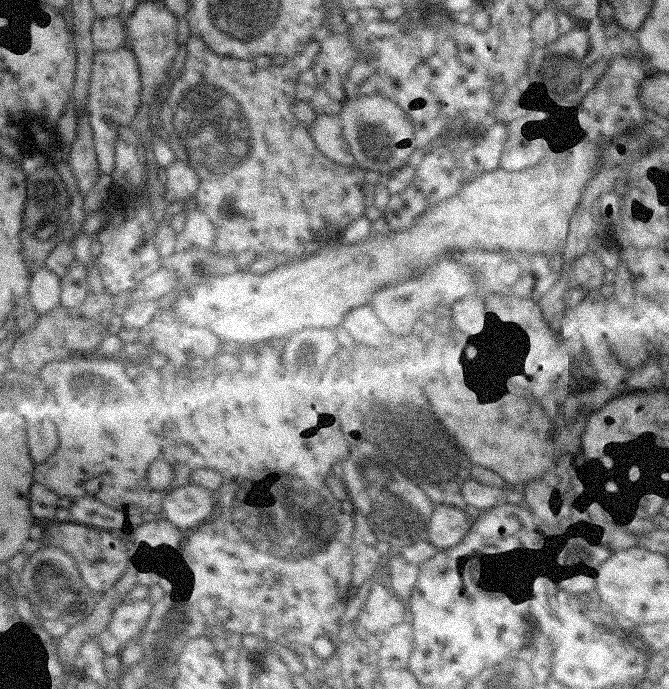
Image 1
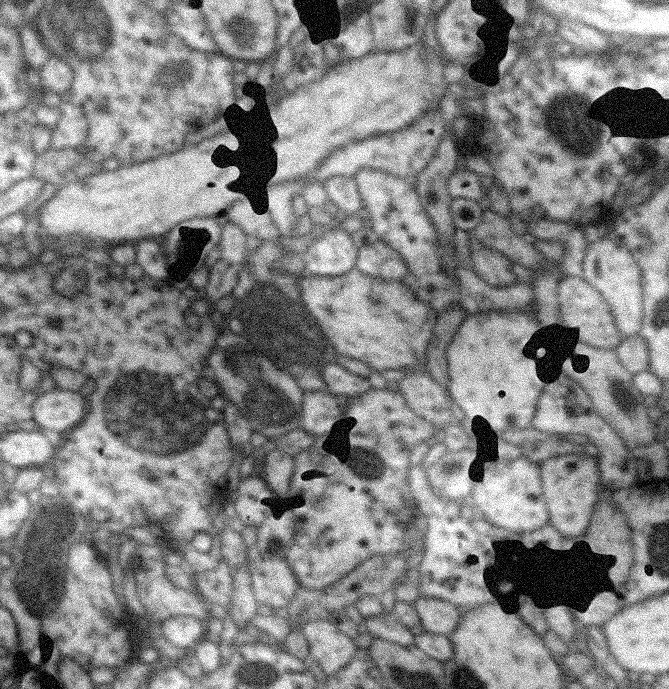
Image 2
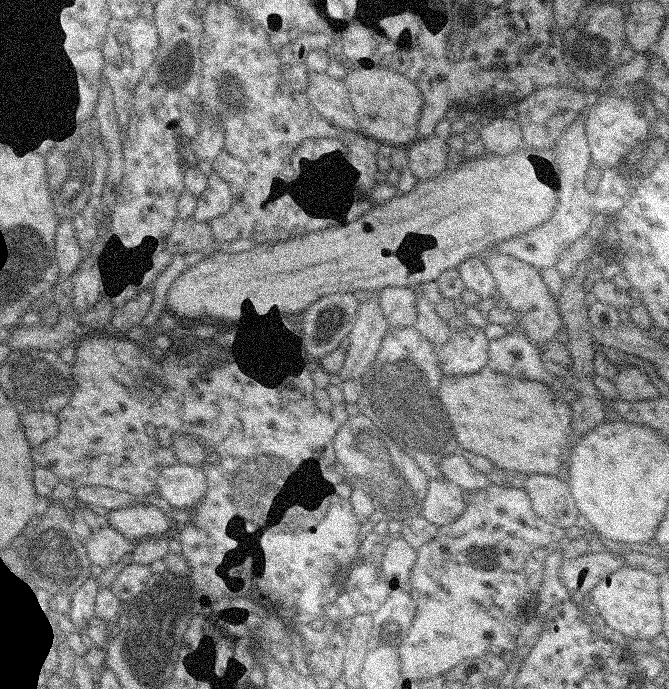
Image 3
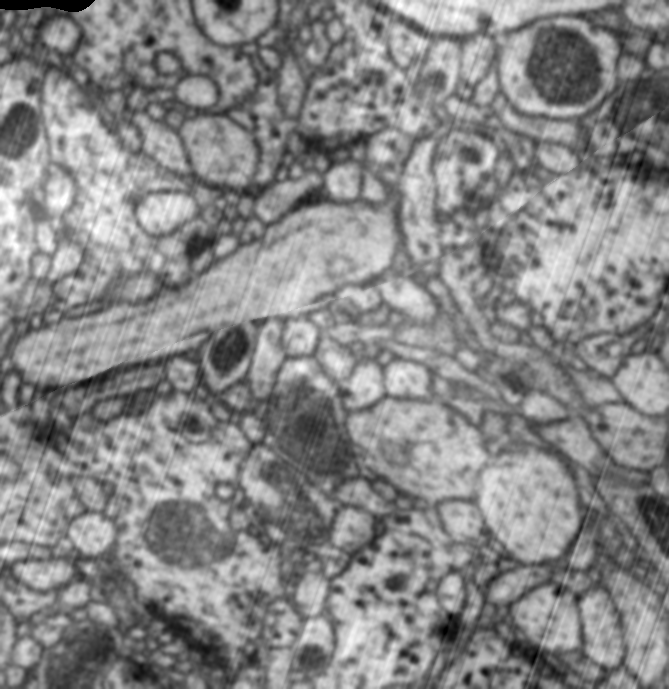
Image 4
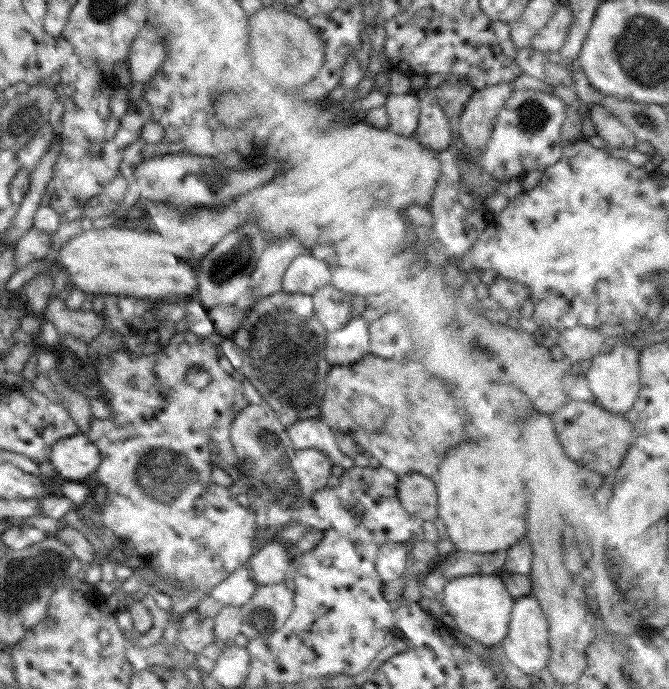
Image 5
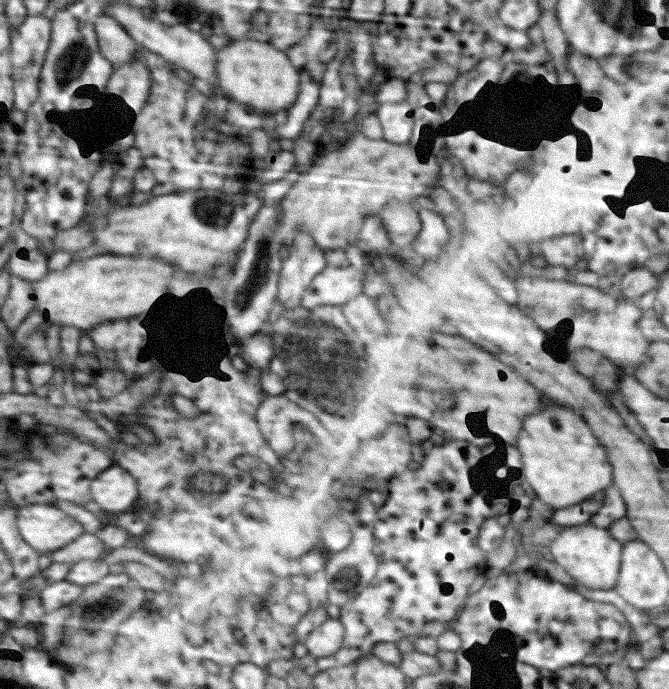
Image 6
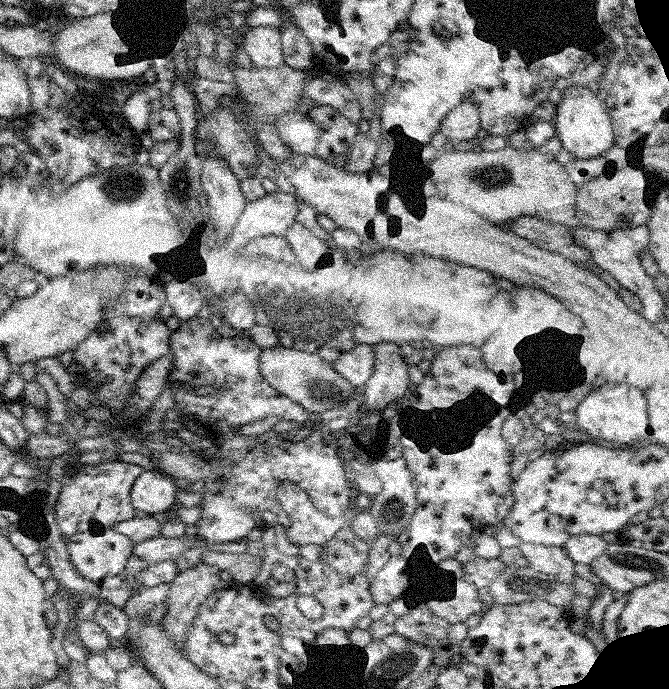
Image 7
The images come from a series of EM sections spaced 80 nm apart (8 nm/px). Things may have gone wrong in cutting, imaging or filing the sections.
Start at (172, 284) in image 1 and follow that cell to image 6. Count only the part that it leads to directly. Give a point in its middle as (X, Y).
(21, 301)

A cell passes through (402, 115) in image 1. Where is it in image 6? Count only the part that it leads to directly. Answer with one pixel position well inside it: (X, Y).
(253, 73)

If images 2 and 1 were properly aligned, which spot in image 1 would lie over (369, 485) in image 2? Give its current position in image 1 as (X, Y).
(493, 599)

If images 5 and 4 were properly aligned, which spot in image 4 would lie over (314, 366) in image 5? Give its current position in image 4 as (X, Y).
(334, 423)

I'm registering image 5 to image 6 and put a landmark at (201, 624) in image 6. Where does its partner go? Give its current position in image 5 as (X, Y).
(112, 626)

